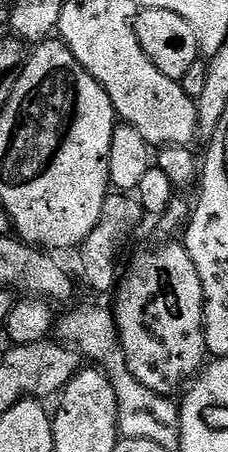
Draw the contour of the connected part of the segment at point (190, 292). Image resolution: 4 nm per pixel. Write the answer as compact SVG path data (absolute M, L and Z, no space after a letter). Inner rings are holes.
M185 243L162 244L151 252L142 252L130 264L130 273L121 277L116 288L118 301L112 304L114 321L118 323L118 341L126 355L128 370L139 385L158 396L181 393L202 371L208 360L204 330L204 286Z

